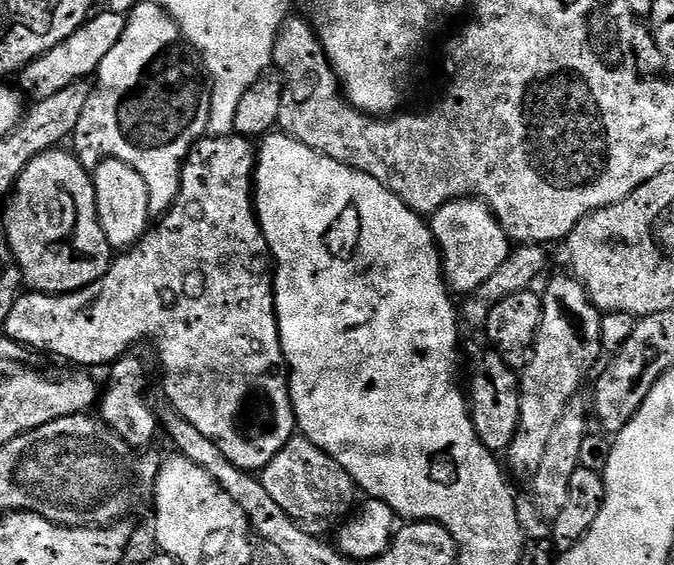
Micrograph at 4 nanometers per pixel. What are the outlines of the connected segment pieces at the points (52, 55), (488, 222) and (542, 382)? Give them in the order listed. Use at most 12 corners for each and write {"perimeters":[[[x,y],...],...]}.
{"perimeters":[[[97,11],[24,69],[37,97],[91,77],[125,17]],[[443,204],[429,228],[449,289],[482,286],[512,249],[488,205]],[[571,274],[543,289],[506,453],[531,482],[601,363],[601,311]]]}

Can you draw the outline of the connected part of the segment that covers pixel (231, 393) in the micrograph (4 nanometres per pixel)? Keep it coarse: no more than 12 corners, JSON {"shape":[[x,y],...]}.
{"shape":[[246,136],[192,147],[101,280],[3,331],[153,340],[171,411],[256,474],[297,435]]}

